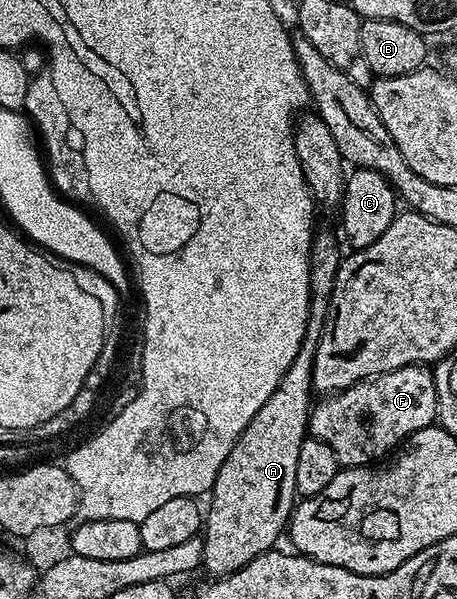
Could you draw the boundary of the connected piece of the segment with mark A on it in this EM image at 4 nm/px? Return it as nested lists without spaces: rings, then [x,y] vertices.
[[[317,230],[312,237],[312,247],[308,251],[310,257],[310,305],[308,306],[306,331],[302,343],[299,345],[298,353],[290,368],[283,374],[279,381],[278,388],[270,395],[270,398],[250,425],[241,433],[234,449],[226,457],[222,468],[219,469],[218,477],[215,478],[215,485],[210,492],[210,507],[206,509],[206,516],[202,527],[202,538],[204,540],[203,568],[207,569],[208,575],[219,577],[229,575],[238,569],[245,567],[256,556],[271,550],[279,535],[287,528],[288,520],[292,515],[297,500],[297,469],[298,452],[301,443],[307,436],[308,414],[312,408],[312,381],[314,357],[317,353],[317,343],[321,339],[322,325],[325,324],[328,303],[331,301],[331,293],[334,290],[335,275],[339,271],[342,260],[340,253],[341,240],[332,231]]]

